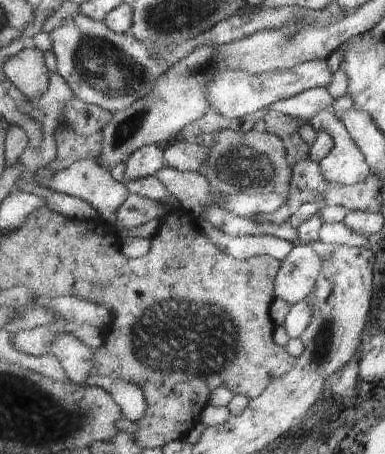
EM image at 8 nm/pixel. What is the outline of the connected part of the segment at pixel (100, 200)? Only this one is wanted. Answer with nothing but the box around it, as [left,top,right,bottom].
[35,158,130,219]

